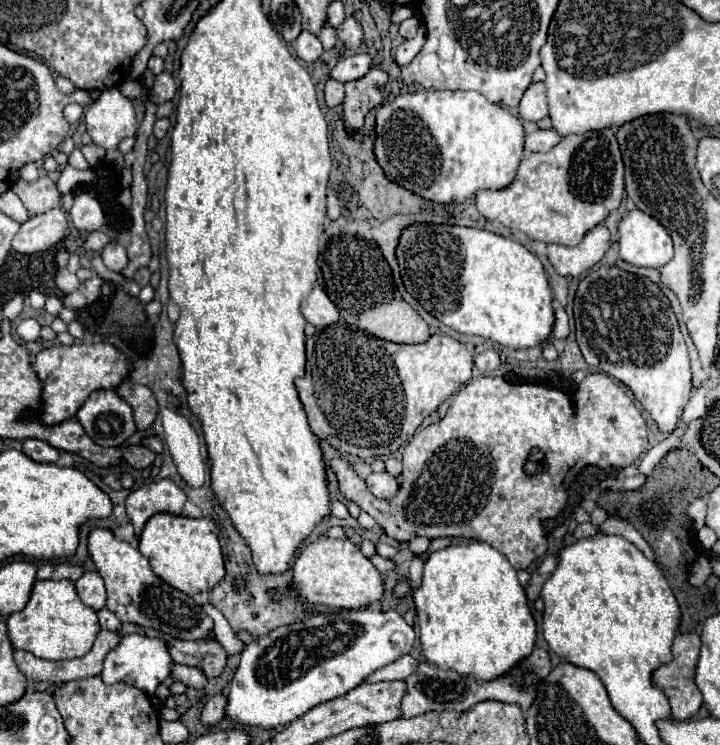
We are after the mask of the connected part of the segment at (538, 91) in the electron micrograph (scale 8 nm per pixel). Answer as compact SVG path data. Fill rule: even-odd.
M533 82L521 102L519 102L519 116L523 120L531 120L531 122L539 122L541 118L545 118L549 114L547 110L547 96L545 96L545 84L543 82Z

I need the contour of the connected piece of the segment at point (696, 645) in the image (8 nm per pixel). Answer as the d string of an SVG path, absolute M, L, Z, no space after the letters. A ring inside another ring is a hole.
M691 632L691 634L677 634L673 640L673 660L669 664L663 664L659 670L655 670L653 674L653 684L659 686L671 704L671 712L673 718L677 722L689 720L691 716L695 716L703 704L703 696L695 684L695 666L699 660L699 648L701 648L701 638L699 634Z

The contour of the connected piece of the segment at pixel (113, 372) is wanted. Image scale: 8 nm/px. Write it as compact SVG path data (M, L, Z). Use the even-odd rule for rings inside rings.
M73 344L73 346L49 346L43 348L31 364L41 382L41 408L37 420L45 426L61 424L75 416L87 396L99 388L117 388L127 376L127 360L111 344Z

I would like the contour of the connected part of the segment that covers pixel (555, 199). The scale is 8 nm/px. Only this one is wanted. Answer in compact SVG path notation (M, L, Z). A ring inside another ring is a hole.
M605 128L603 132L587 132L587 134L569 134L561 138L561 142L551 148L545 154L533 152L525 156L519 164L515 180L501 190L481 190L477 194L477 210L489 218L499 220L503 226L511 230L521 230L533 240L541 242L553 242L553 244L565 244L565 246L577 246L583 236L601 224L609 212L613 212L623 198L625 184L623 184L623 160L617 146L615 134Z

